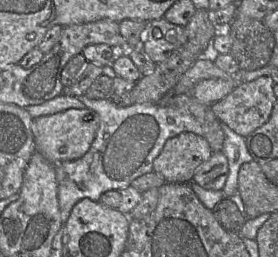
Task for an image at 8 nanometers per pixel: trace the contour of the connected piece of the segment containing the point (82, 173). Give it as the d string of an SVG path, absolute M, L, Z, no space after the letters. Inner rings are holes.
M85 95L78 97L86 108L99 117L99 126L89 150L79 159L63 161L55 165L58 184L58 202L62 226L67 222L74 205L83 198L99 201L100 196L110 190L122 190L131 185L141 175L153 171L153 161L161 152L165 142L180 133L190 132L203 136L199 122L190 114L163 104L134 104L119 106L113 99L90 99Z

